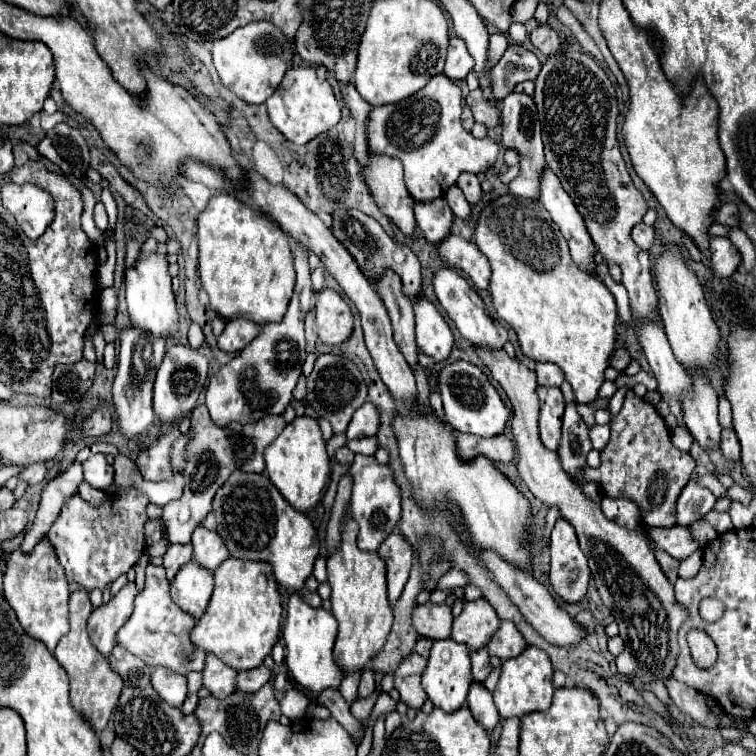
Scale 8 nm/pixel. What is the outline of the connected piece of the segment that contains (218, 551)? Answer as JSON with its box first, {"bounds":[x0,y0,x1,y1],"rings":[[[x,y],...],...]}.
{"bounds":[191,526,229,572],"rings":[[[203,526],[195,528],[191,542],[193,542],[193,550],[195,550],[193,560],[211,572],[229,558],[229,552],[227,552],[223,540],[219,540],[219,536],[215,532],[211,532]]]}

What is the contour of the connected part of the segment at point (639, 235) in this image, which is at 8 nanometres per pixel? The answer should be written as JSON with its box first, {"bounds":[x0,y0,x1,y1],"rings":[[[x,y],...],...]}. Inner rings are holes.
{"bounds":[631,224,655,250],"rings":[[[637,224],[631,232],[631,238],[635,240],[635,244],[639,244],[643,250],[649,250],[655,244],[655,230],[649,224]]]}

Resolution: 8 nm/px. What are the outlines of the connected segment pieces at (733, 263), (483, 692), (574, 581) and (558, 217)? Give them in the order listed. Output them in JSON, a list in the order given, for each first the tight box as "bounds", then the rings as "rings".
[{"bounds":[709,238,741,278],"rings":[[[711,238],[709,252],[711,252],[709,268],[717,278],[729,278],[735,272],[737,264],[741,262],[739,250],[727,238]]]},{"bounds":[467,682,499,732],"rings":[[[473,682],[467,694],[467,706],[471,708],[475,720],[479,720],[481,726],[485,726],[489,732],[497,726],[499,722],[499,710],[495,708],[493,694],[485,688],[485,684]]]},{"bounds":[551,518,591,602],"rings":[[[563,518],[551,532],[551,584],[565,602],[579,602],[591,578],[587,558],[579,548],[575,528]]]},{"bounds":[537,168,595,272],"rings":[[[545,168],[543,174],[539,174],[537,202],[543,204],[543,208],[551,214],[553,222],[559,226],[561,234],[567,238],[573,260],[581,268],[593,272],[593,258],[591,256],[595,252],[595,246],[591,242],[591,236],[589,236],[585,222],[583,222],[579,210],[575,208],[573,200],[569,198],[569,194],[561,186],[559,178],[549,168]]]}]

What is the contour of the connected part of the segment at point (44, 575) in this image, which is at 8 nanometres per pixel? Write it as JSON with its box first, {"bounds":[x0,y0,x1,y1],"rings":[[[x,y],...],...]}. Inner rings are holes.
{"bounds":[3,540,69,652],"rings":[[[39,540],[33,552],[25,554],[21,548],[15,548],[7,556],[5,568],[5,584],[3,594],[11,608],[17,612],[17,618],[25,632],[33,638],[45,642],[45,646],[53,652],[59,638],[67,632],[67,602],[69,602],[69,584],[63,568],[57,564],[55,548],[47,544],[47,540]]]}

